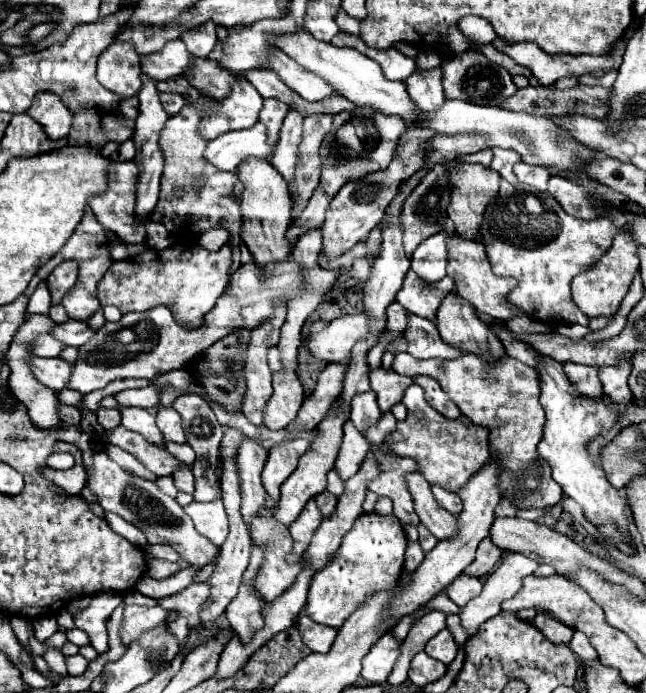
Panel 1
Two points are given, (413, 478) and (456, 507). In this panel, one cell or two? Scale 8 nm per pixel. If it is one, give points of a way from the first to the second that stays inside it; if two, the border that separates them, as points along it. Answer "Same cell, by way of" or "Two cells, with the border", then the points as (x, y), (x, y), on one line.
Two cells, with the border (431, 484), (431, 490), (434, 494), (434, 497), (436, 498), (436, 501), (444, 509), (447, 509), (450, 513), (452, 513), (452, 515), (458, 516)

